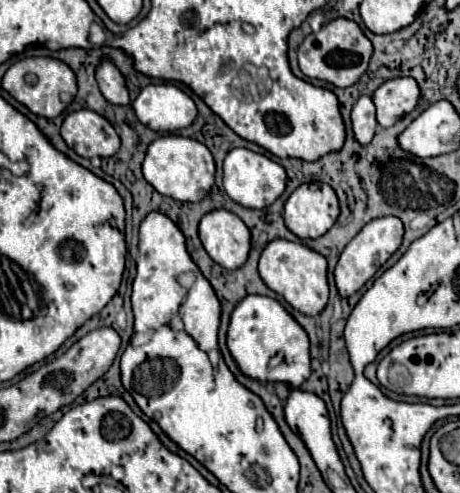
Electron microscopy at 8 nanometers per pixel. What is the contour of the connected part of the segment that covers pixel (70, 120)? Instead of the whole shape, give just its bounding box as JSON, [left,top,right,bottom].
[61,109,119,159]

